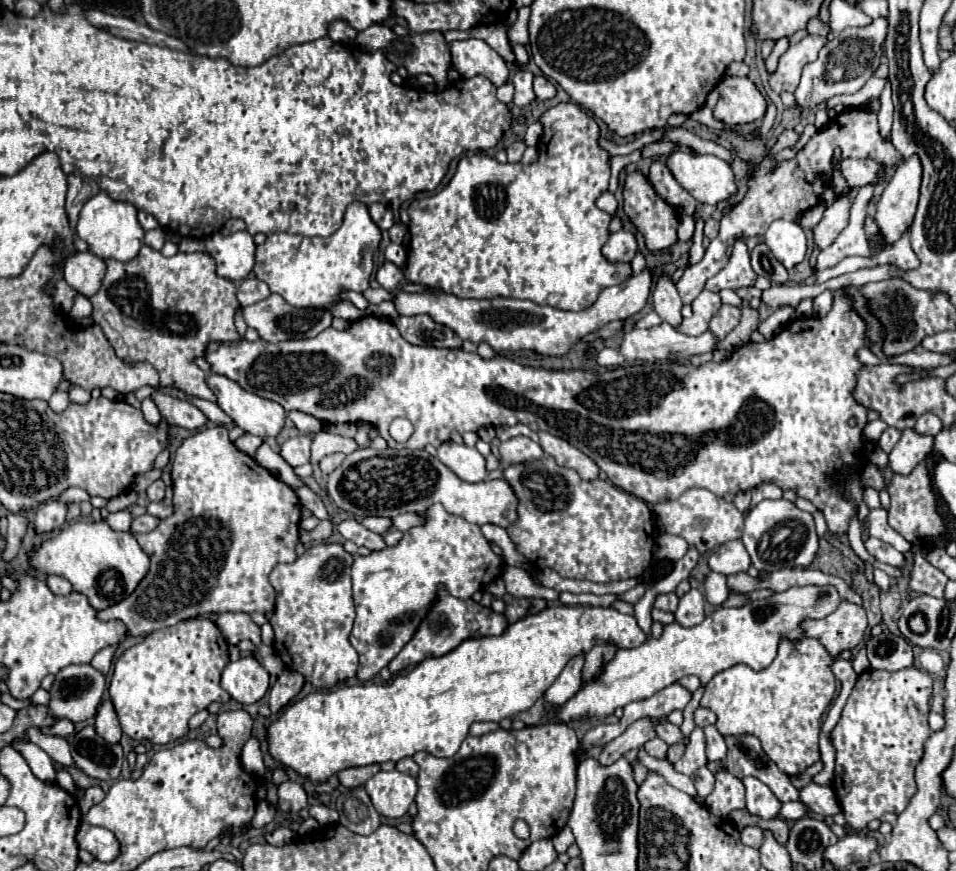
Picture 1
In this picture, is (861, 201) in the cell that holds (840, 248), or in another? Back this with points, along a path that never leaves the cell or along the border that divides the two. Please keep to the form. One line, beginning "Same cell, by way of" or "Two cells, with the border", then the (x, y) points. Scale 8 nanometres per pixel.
Same cell, by way of (845, 240)

